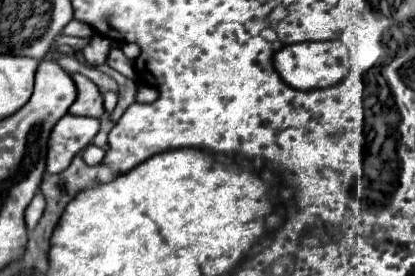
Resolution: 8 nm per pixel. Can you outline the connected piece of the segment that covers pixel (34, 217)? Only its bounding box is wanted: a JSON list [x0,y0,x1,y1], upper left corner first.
[26,193,46,229]

